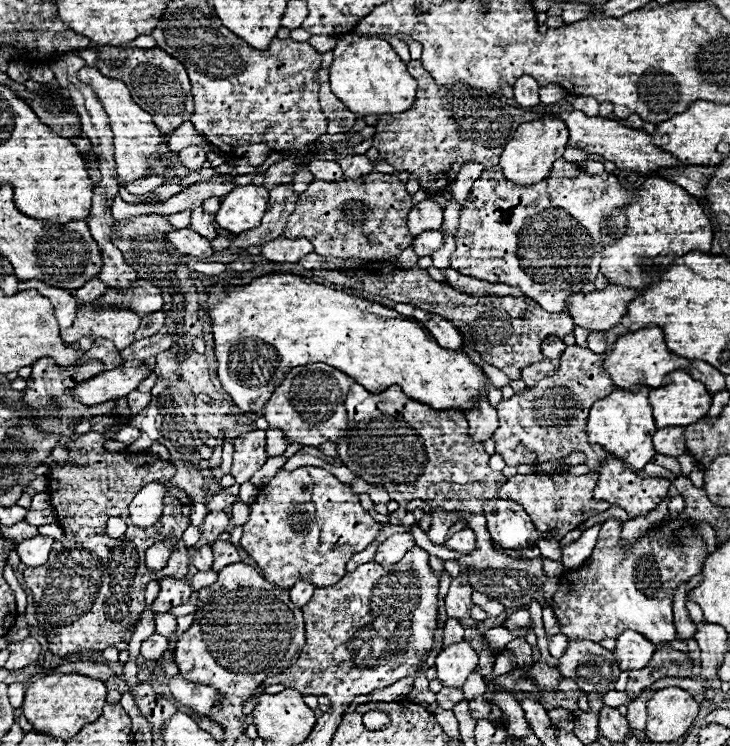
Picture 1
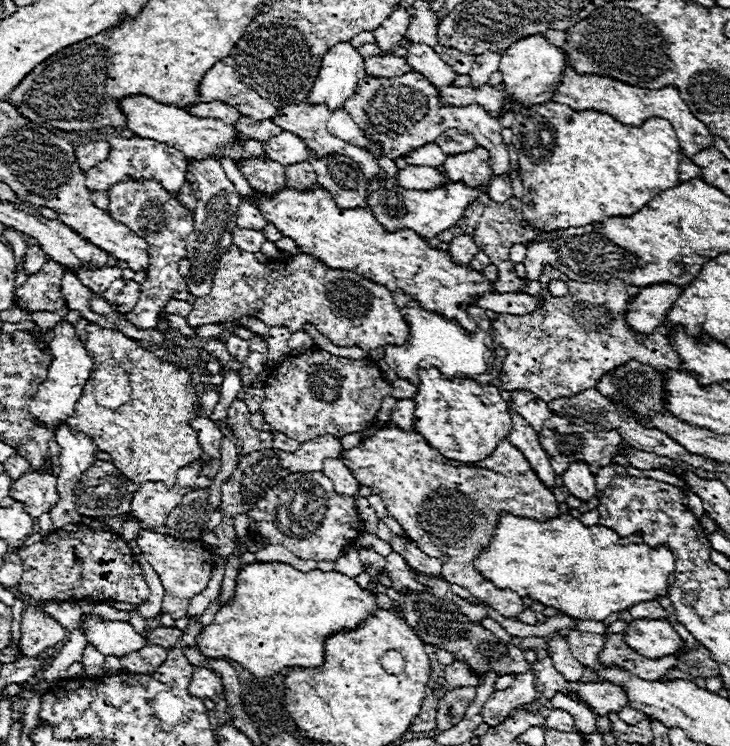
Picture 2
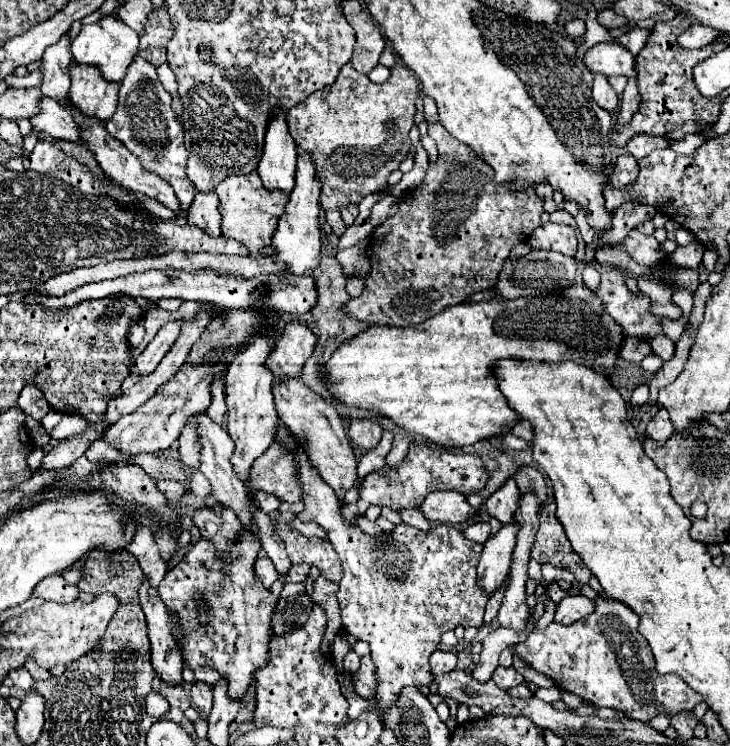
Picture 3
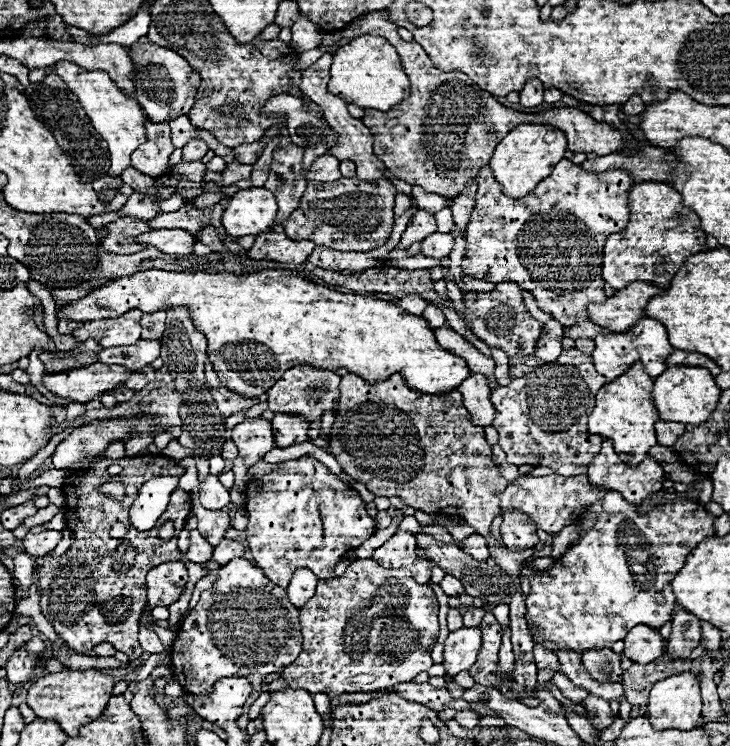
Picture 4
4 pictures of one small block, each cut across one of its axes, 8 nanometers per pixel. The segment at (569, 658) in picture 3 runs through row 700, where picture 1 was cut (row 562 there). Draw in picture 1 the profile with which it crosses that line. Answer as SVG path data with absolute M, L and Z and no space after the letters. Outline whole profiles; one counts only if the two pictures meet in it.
M614 518L604 522L590 560L560 578L552 608L562 634L600 642L604 638L618 638L620 632L628 628L646 636L652 644L678 640L672 622L672 594L680 582L688 582L690 576L700 572L708 554L702 538L694 536L692 522L674 518L666 526L638 538L630 550L624 552L620 528L620 522Z

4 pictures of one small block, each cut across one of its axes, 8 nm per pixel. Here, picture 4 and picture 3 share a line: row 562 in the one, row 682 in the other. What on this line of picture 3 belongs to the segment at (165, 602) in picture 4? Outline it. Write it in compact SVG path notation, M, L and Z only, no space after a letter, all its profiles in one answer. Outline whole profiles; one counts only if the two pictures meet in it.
M142 582L140 586L140 600L142 604L150 602L150 606L142 606L148 622L148 638L150 638L150 660L154 672L164 684L178 686L182 684L182 660L180 652L176 652L176 640L172 640L172 622L174 616L164 608L158 592Z

